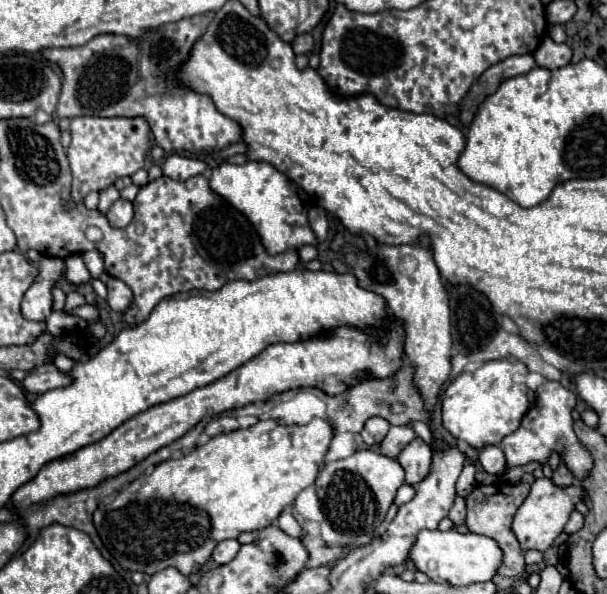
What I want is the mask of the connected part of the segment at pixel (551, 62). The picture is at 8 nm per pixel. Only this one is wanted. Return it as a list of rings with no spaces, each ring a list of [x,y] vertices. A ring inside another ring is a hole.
[[[545,37],[541,41],[541,47],[533,53],[535,57],[535,63],[539,67],[545,67],[545,69],[557,69],[557,67],[565,67],[569,65],[571,61],[571,49],[565,45],[565,43],[555,43],[553,39]]]

